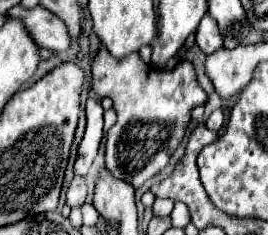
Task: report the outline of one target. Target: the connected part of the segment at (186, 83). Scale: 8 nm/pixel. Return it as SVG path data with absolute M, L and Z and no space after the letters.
M100 43L98 53L88 57L88 65L92 73L92 91L98 93L98 97L110 97L118 113L116 125L108 131L106 167L116 179L128 179L132 187L140 189L168 165L172 153L184 139L192 119L190 111L196 105L206 105L208 95L198 85L196 69L188 59L182 59L172 71L162 71L146 65L138 53L116 59Z

